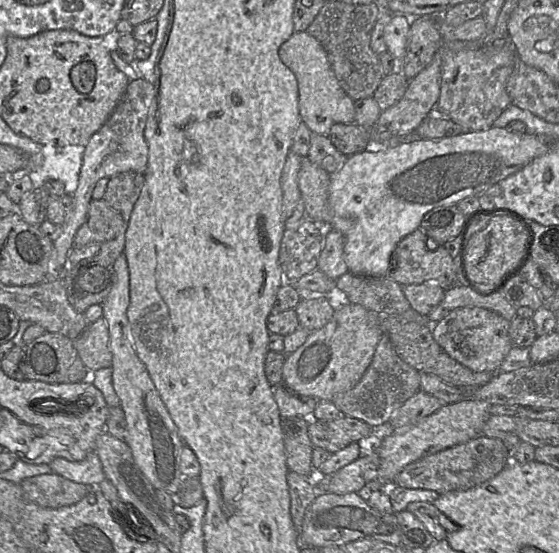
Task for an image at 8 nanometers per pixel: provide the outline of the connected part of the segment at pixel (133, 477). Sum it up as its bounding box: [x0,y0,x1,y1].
[94,431,184,534]

